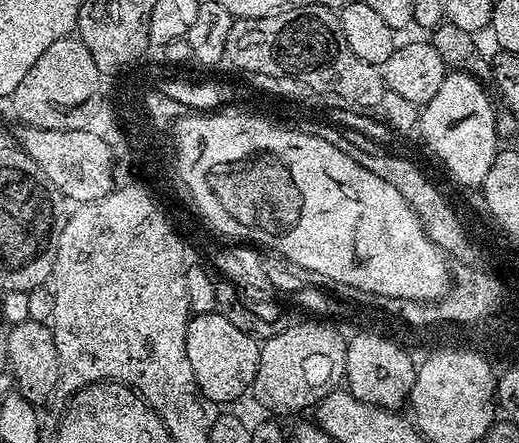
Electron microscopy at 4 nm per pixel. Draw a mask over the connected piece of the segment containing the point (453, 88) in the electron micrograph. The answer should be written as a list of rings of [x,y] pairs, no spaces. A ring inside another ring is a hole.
[[[462,70],[448,71],[445,82],[441,82],[441,90],[429,98],[429,102],[422,105],[419,114],[418,135],[423,135],[423,140],[427,143],[427,148],[447,167],[447,172],[459,184],[464,184],[467,188],[478,189],[485,182],[485,174],[489,174],[489,166],[493,166],[495,157],[501,151],[501,137],[495,117],[497,108],[491,105],[491,100],[487,97],[484,85],[476,80],[474,76]]]

